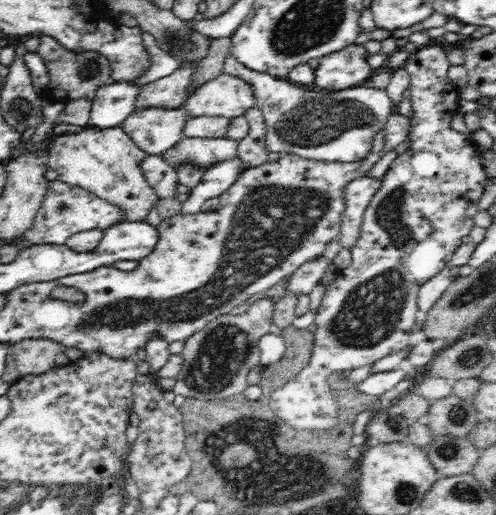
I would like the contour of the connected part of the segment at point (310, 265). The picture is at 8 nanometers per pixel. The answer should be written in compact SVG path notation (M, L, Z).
M323 254L306 261L294 271L292 279L286 285L286 291L298 297L309 295L317 282L323 279L323 275L331 268L331 264L331 259Z

